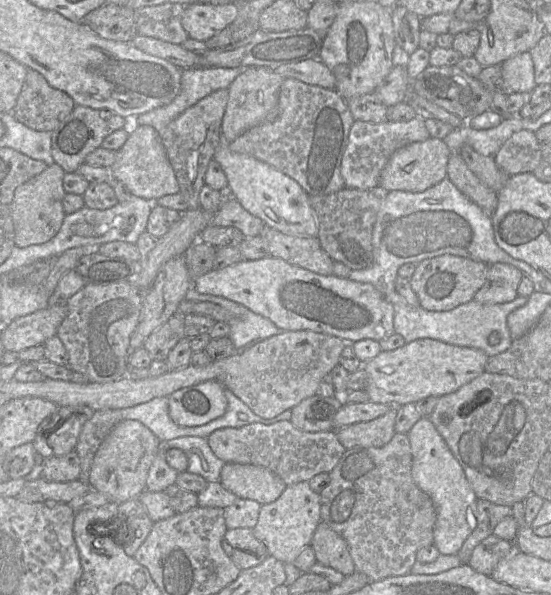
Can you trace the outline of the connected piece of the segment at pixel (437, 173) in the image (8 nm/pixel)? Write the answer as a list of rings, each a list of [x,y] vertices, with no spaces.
[[[429,138],[398,149],[389,159],[380,176],[380,186],[388,192],[400,190],[423,192],[447,177],[451,151],[443,139]]]

